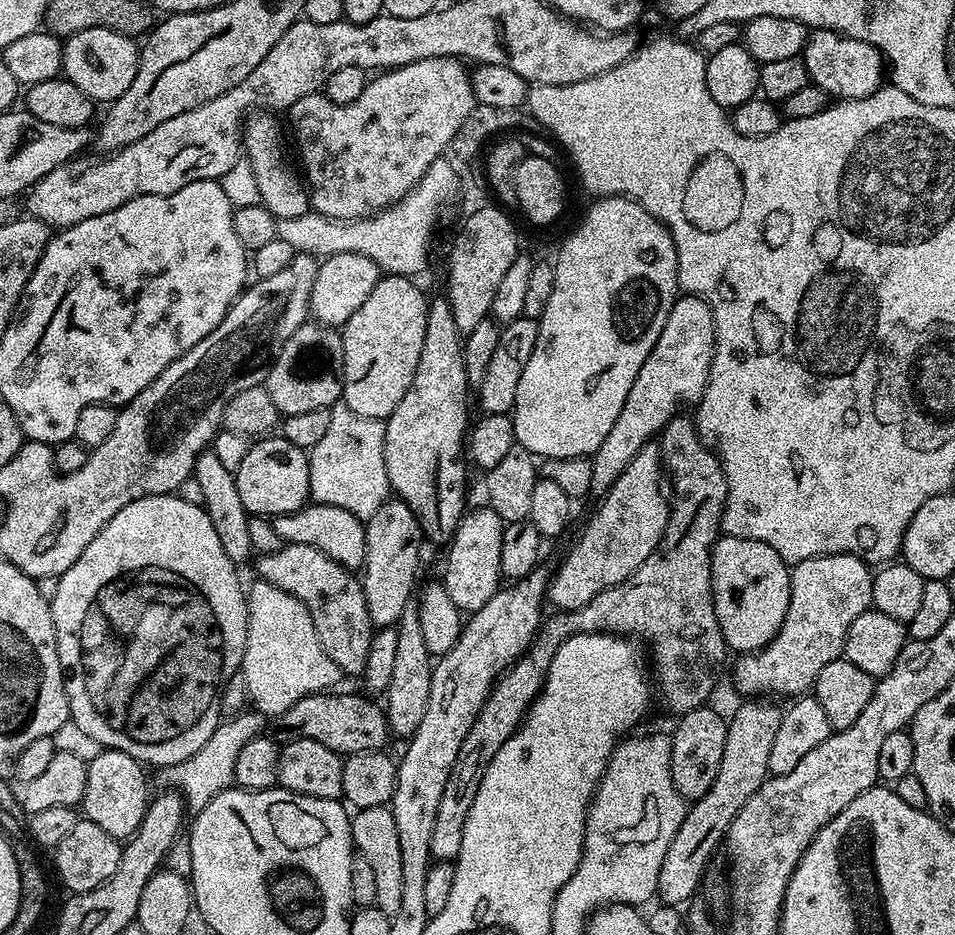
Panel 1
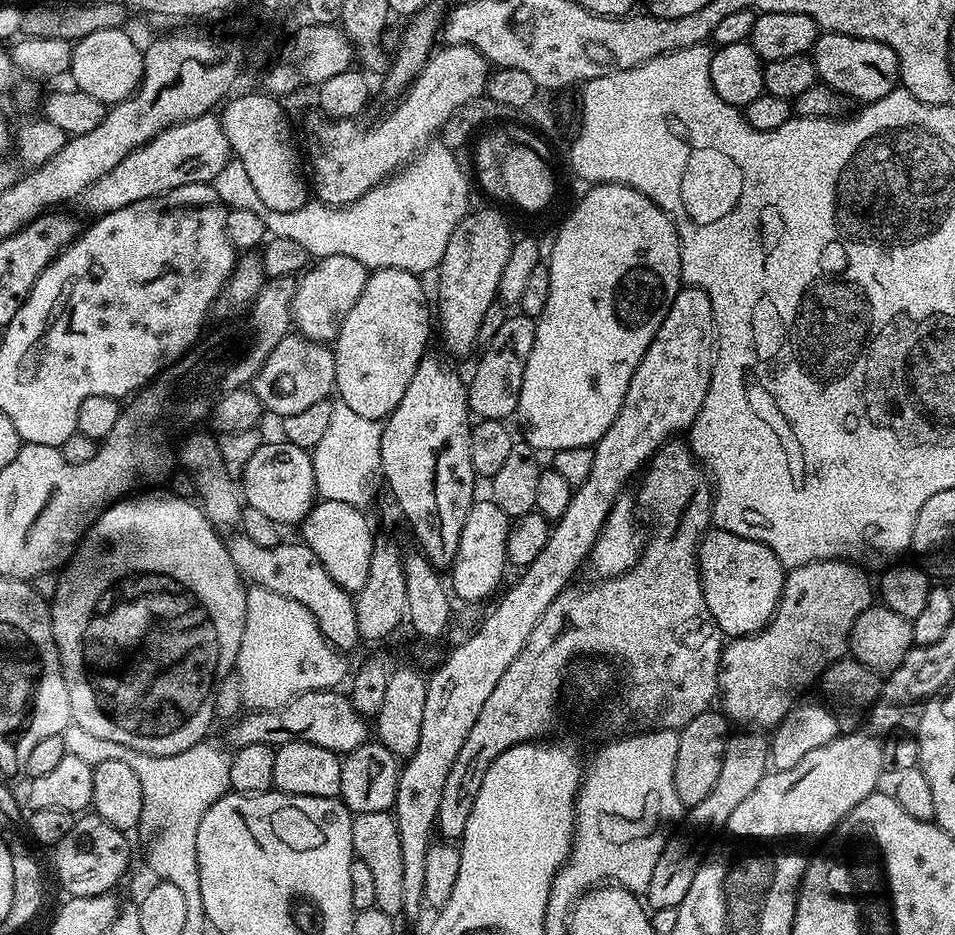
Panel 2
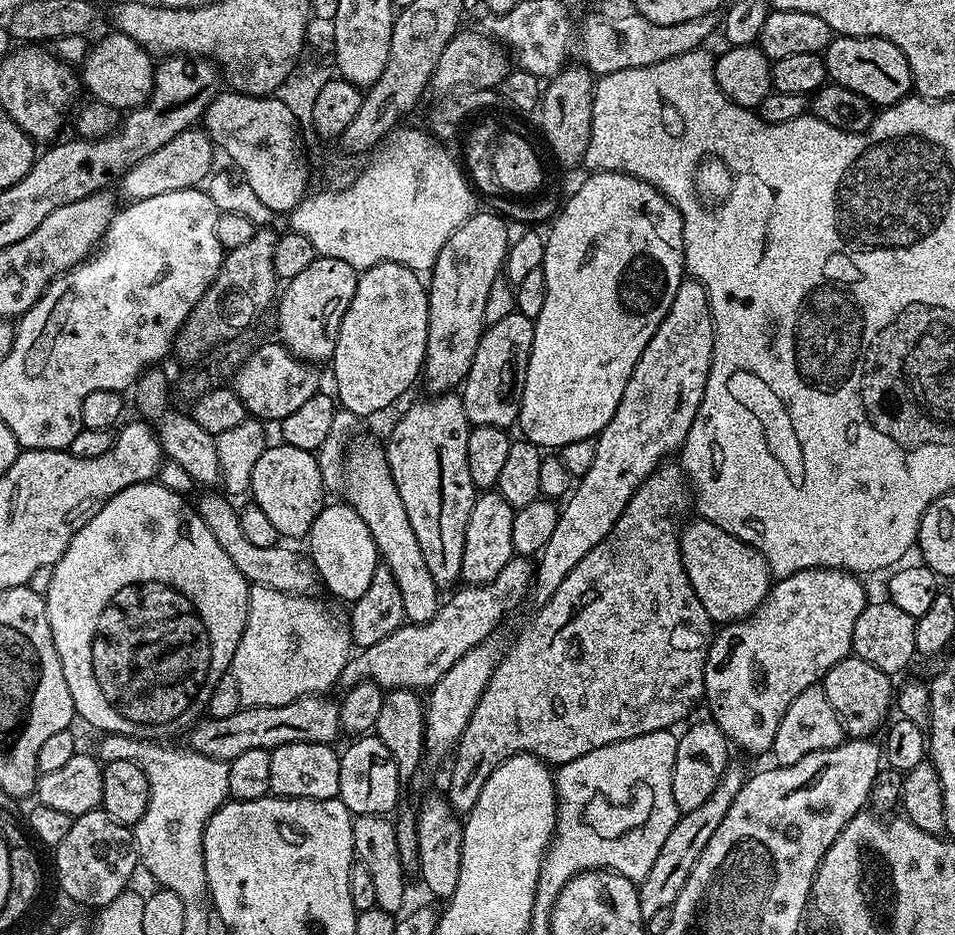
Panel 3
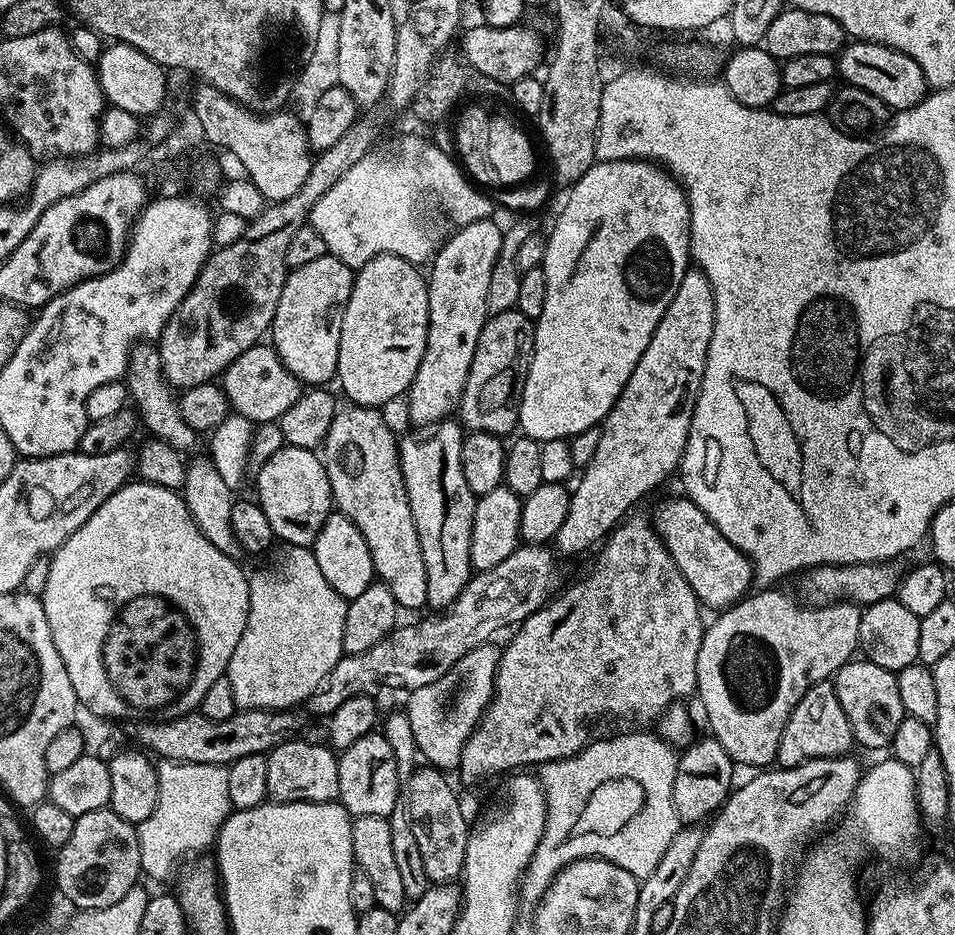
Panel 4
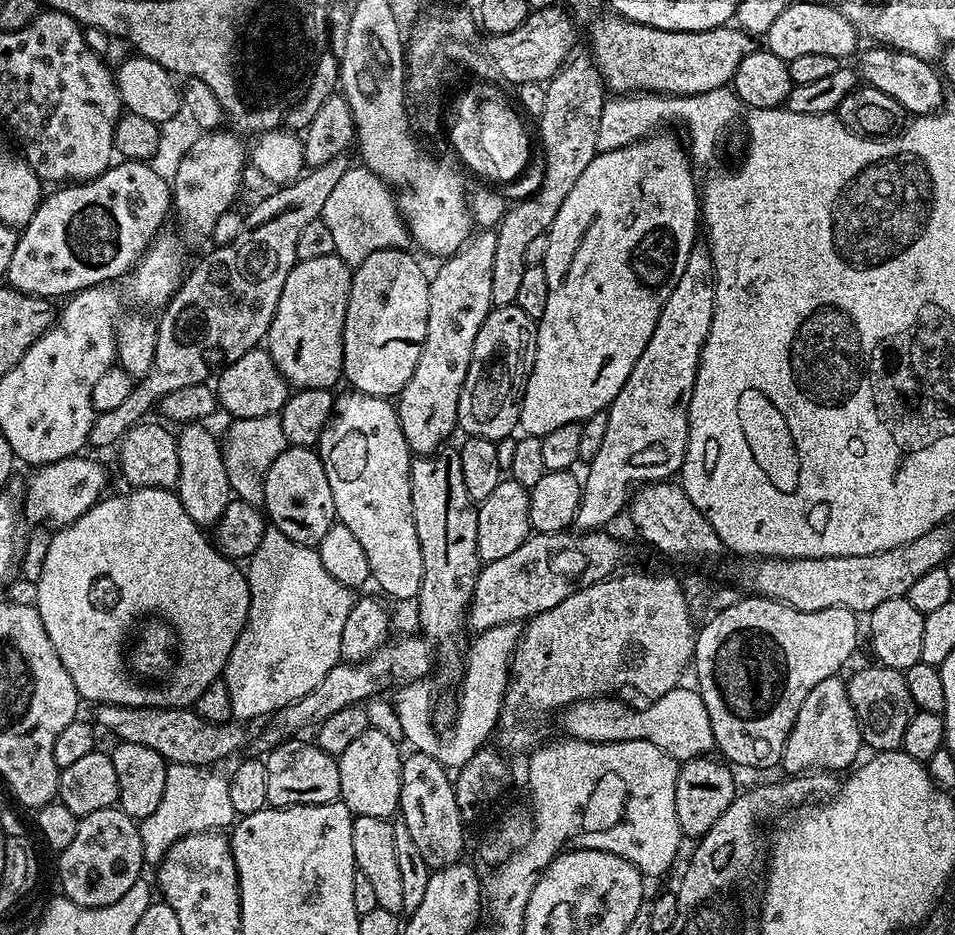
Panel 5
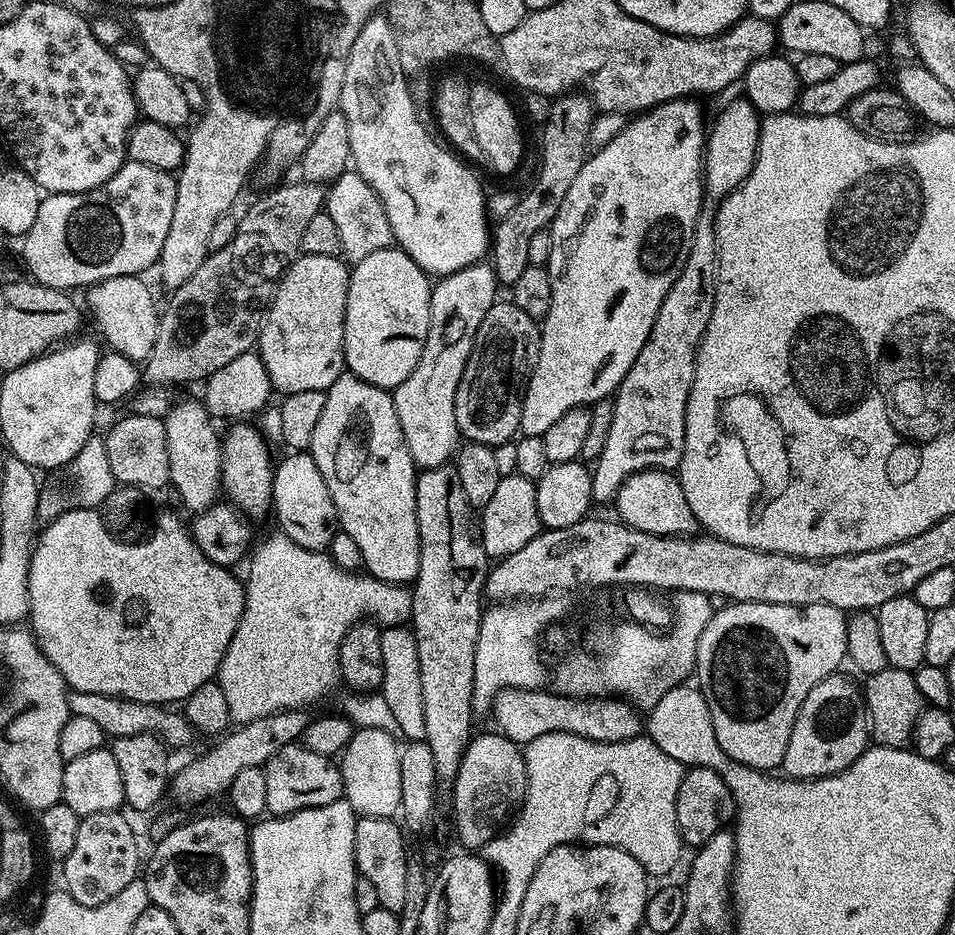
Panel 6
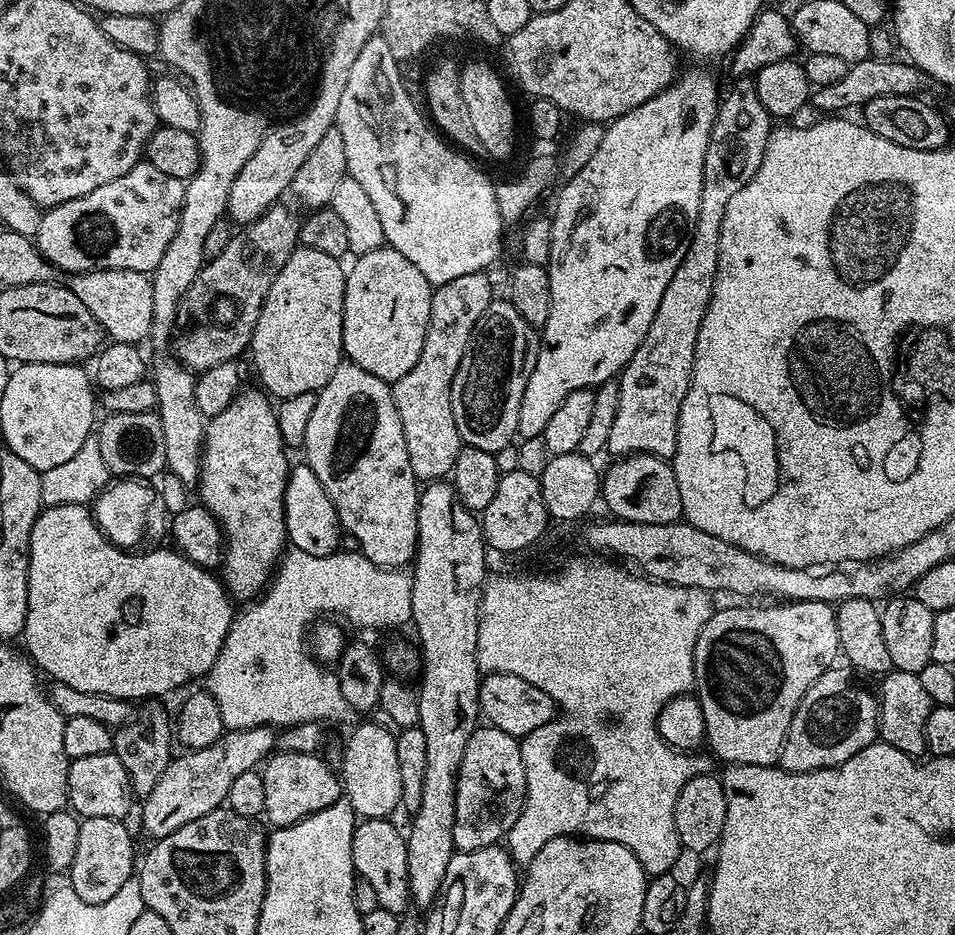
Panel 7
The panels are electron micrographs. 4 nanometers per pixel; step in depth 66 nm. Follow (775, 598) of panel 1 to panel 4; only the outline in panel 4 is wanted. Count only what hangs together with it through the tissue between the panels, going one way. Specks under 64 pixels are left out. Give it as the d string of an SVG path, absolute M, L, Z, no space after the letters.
M677 494L673 500L662 501L650 519L666 550L670 550L670 558L674 558L678 570L682 570L682 578L690 582L697 600L705 609L730 608L749 595L752 580L754 584L753 561L745 549L734 546L734 542L726 542L722 530L698 510L693 500Z

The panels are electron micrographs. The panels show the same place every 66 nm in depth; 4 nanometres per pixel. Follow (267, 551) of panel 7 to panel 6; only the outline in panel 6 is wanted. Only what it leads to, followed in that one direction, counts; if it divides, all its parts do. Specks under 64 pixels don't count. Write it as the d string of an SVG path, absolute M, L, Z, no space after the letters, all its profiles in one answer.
M236 422L222 440L222 451L220 454L220 482L222 492L231 503L240 509L245 517L269 515L272 506L272 474L274 471L274 459L268 453L269 445L259 427L248 425L248 422Z

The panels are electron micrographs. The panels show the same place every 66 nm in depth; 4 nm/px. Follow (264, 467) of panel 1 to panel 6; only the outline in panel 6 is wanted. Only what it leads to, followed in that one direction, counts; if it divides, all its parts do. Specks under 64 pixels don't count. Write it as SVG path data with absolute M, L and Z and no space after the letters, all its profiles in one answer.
M296 450L284 461L275 465L272 474L272 506L271 511L276 512L276 520L280 523L279 531L290 538L290 542L298 542L306 550L315 552L328 552L332 546L332 540L338 533L338 521L336 507L330 498L330 490L326 486L326 478L322 478L322 470L314 462L314 458L307 451Z

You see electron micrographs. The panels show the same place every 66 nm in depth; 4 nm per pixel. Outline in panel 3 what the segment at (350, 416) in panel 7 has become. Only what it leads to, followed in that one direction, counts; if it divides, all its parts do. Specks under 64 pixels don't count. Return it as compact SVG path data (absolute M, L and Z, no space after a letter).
M360 440L354 444L347 449L344 457L342 491L348 495L345 496L347 503L352 505L369 527L383 567L388 568L390 574L394 574L394 582L398 582L405 621L410 624L430 622L440 609L441 589L434 582L434 578L430 578L426 558L422 558L422 546L418 546L414 526L410 526L410 518L406 518L406 506L402 506L398 486L394 486L385 449L381 445L379 448L372 440Z

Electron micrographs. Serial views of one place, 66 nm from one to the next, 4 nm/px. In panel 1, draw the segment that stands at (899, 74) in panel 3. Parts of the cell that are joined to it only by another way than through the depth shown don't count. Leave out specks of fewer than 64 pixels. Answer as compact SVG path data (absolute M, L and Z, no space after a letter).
M829 28L809 31L802 59L809 81L832 98L861 100L877 92L886 80L886 61L879 50L870 46L870 42L843 36L840 32L831 32Z

